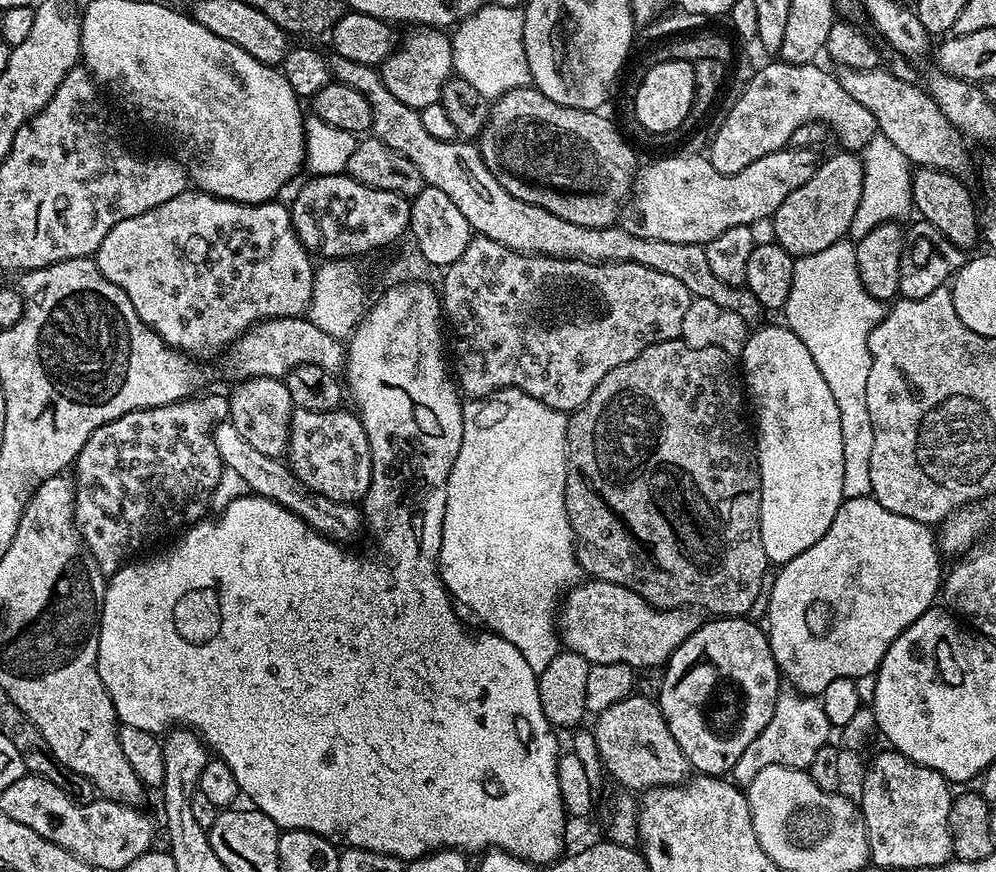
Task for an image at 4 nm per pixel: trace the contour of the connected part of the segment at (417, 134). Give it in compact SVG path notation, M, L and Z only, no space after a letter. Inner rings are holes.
M332 54L328 56L328 71L335 83L354 86L354 90L358 90L362 98L370 102L371 135L386 142L390 150L398 150L402 158L410 158L410 162L418 166L418 172L422 174L425 185L442 190L442 194L446 194L446 198L450 198L450 202L454 202L454 206L462 210L462 218L466 218L473 233L490 238L515 252L534 256L587 260L590 264L616 264L620 260L629 260L638 266L650 266L650 270L670 274L670 278L678 278L678 282L686 286L692 297L718 302L718 306L734 310L734 314L741 316L750 326L755 325L755 320L762 315L758 298L754 298L754 294L750 294L747 287L722 282L722 278L718 278L718 274L710 270L710 262L706 262L703 244L638 238L619 226L578 226L574 222L558 218L558 214L550 214L550 210L542 210L542 206L522 202L514 198L514 194L510 194L510 190L506 190L502 182L494 178L494 174L490 174L475 143L461 142L459 139L439 140L434 138L434 134L429 134L426 126L422 126L419 111L406 106L406 102L398 102L398 98L390 94L386 82L382 82L379 67Z

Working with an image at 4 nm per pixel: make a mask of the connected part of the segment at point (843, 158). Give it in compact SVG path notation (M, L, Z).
M847 150L837 151L837 156L829 160L821 159L816 166L816 173L778 206L778 210L770 217L775 243L782 246L792 257L818 254L818 250L826 250L826 246L834 246L834 242L845 239L851 233L854 214L858 214L858 202L862 198L862 174L864 161L857 153Z

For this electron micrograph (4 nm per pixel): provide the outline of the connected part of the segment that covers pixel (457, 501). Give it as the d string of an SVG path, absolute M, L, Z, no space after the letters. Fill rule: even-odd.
M500 388L491 396L472 398L464 404L462 446L458 450L458 458L454 458L454 466L450 470L446 490L446 514L442 522L442 546L438 561L440 577L444 587L448 590L449 597L457 605L465 604L484 623L481 625L487 631L506 638L506 642L510 642L510 646L518 646L518 654L522 654L522 658L526 658L526 662L530 662L530 670L537 673L546 670L546 666L550 666L550 658L554 658L562 650L562 641L558 631L558 605L565 593L576 587L582 576L580 563L576 560L576 539L572 536L572 527L568 521L564 501L567 469L568 416L565 413L538 402L538 398L530 398L530 394L517 388Z

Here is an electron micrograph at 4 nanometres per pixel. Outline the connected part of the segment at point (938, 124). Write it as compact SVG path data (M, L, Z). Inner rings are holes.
M884 66L870 70L840 68L838 79L842 90L846 90L854 102L862 102L862 106L874 114L879 135L894 142L913 165L937 168L952 176L965 175L964 171L972 164L964 145L965 137L948 121L946 114L942 114L931 93L919 83L902 82L902 78L894 78L892 71Z

